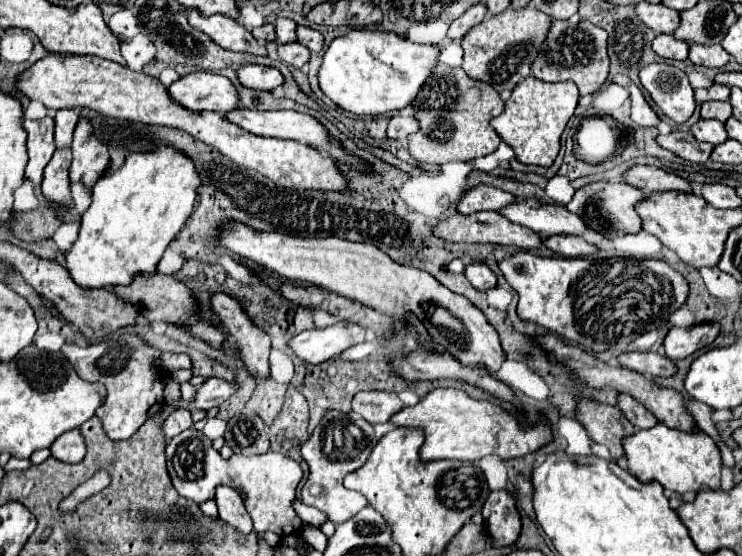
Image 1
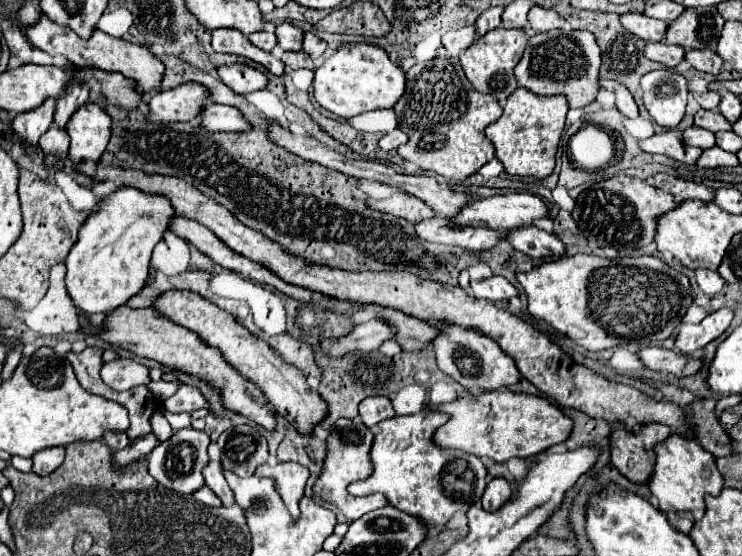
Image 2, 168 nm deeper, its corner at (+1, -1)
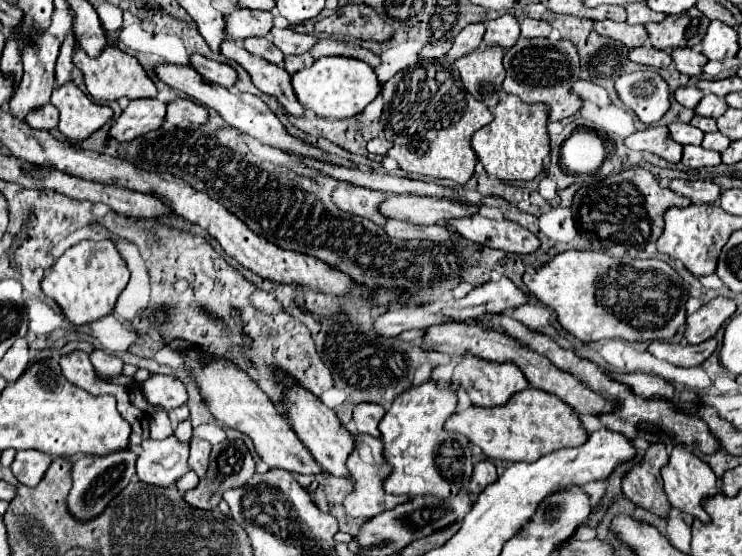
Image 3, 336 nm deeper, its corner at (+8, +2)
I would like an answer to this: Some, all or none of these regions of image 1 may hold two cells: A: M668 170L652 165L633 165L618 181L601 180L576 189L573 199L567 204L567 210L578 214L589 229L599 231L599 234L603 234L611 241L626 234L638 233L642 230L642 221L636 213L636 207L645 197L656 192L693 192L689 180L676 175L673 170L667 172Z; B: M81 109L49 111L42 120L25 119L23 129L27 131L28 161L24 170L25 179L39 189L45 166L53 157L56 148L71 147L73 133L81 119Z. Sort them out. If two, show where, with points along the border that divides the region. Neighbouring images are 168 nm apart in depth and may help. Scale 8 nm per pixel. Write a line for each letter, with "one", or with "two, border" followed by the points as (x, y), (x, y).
A: two, border (619, 180), (638, 187), (648, 195)
B: two, border (55, 112), (53, 114), (53, 140), (56, 147)

